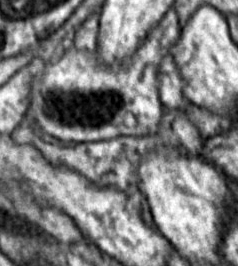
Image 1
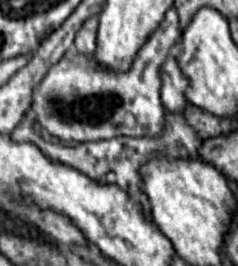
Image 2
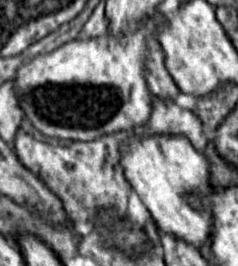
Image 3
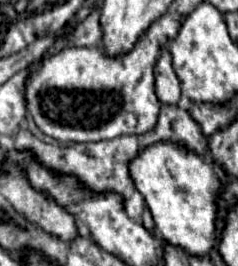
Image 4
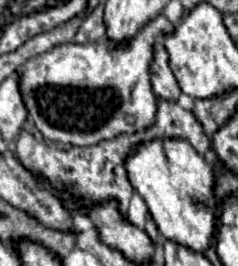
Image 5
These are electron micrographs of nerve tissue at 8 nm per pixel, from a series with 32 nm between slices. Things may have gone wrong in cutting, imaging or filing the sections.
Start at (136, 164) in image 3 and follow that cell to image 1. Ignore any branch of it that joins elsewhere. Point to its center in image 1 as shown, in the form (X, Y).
(188, 197)

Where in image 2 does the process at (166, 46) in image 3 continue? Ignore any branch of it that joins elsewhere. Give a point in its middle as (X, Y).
(224, 82)

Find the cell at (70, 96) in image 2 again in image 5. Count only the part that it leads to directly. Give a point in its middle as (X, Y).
(75, 92)

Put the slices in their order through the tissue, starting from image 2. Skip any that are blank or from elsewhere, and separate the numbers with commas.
2, 1, 4, 5, 3

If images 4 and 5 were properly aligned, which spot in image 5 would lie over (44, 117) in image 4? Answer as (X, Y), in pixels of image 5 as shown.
(44, 116)

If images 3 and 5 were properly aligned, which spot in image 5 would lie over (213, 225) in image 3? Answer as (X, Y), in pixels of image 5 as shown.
(215, 227)

